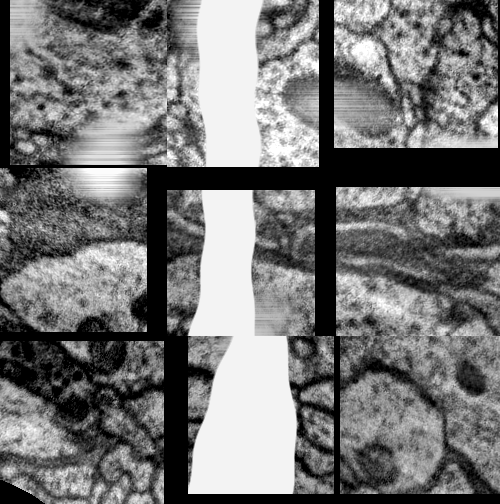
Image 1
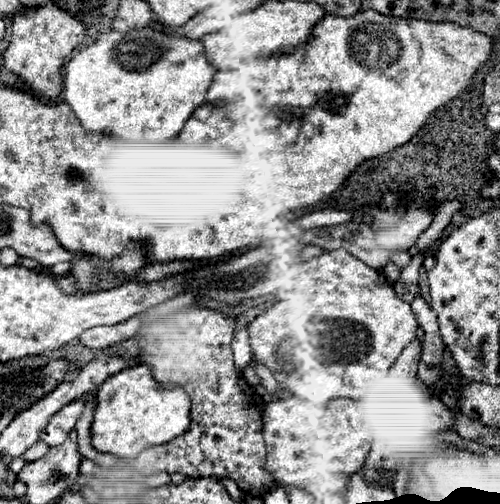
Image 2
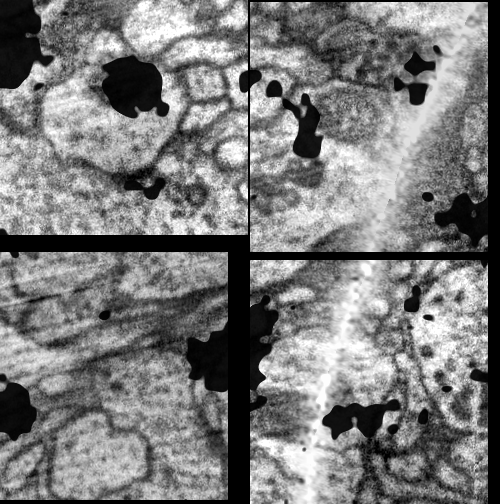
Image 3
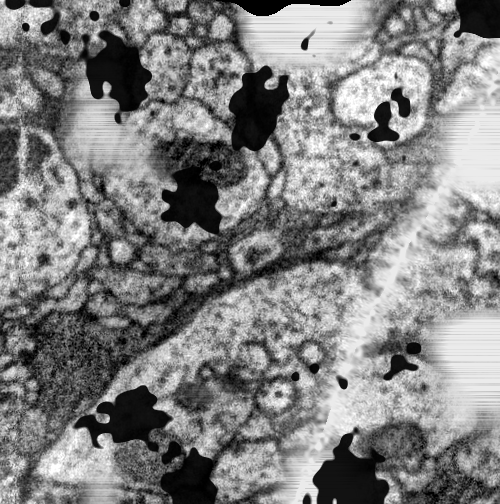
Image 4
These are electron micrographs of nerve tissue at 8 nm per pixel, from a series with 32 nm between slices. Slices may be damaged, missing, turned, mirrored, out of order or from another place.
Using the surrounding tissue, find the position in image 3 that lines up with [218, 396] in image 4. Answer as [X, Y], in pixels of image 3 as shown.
[280, 173]

